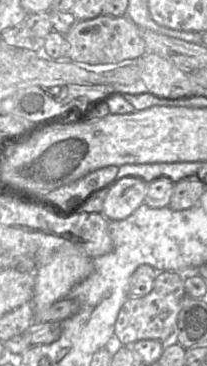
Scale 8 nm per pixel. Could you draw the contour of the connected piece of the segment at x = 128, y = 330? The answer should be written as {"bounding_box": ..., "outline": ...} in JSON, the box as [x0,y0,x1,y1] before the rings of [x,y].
{"bounding_box":[114,272,186,346],"outline":[[[157,272],[151,292],[141,298],[128,298],[119,311],[114,335],[123,346],[131,346],[141,340],[157,340],[169,343],[175,335],[177,317],[186,297],[184,280],[175,272]]]}

